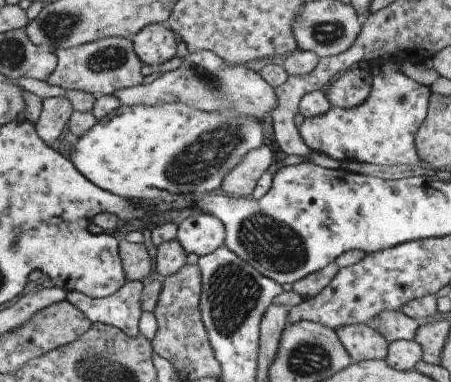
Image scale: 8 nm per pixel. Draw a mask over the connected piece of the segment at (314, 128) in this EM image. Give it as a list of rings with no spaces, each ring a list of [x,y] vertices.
[[[386,62],[378,70],[370,70],[369,95],[358,106],[349,109],[332,107],[324,114],[304,119],[297,131],[309,150],[334,158],[342,165],[356,161],[382,166],[419,166],[421,161],[416,154],[413,138],[427,115],[430,92],[426,85],[406,76],[401,66],[402,63],[396,66]]]

